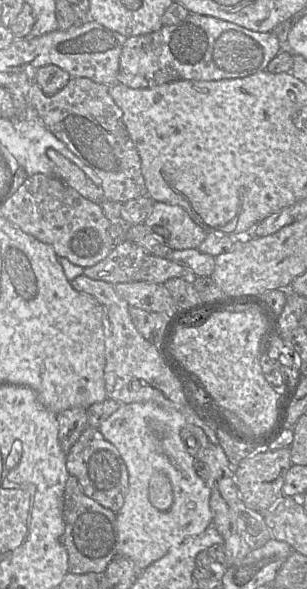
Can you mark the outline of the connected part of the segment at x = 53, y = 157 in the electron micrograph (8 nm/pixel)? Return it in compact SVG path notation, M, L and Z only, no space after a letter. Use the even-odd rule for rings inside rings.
M52 148L46 151L46 155L53 163L54 177L92 202L100 203L104 200L102 188L97 187L74 163Z

